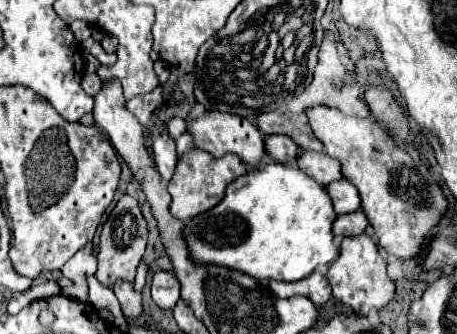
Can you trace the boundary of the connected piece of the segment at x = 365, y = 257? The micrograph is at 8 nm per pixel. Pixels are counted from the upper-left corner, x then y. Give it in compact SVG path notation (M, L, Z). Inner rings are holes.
M367 234L361 236L349 236L341 242L341 250L339 250L339 258L329 266L327 270L327 280L333 288L333 296L351 306L353 312L367 316L371 308L381 310L383 306L387 306L393 296L395 296L395 284L387 274L387 262L385 258L379 254L377 244L373 242L373 238L369 238Z

